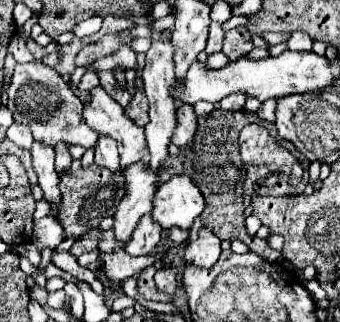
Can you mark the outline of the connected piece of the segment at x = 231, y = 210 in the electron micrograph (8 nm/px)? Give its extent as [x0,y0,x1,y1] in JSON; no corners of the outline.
[159,109,283,263]

